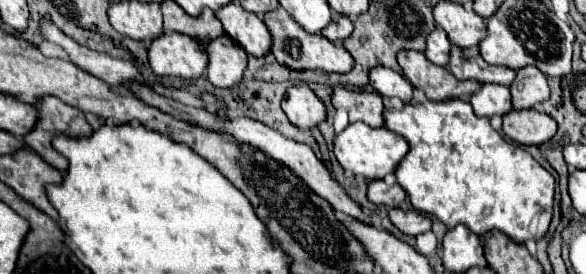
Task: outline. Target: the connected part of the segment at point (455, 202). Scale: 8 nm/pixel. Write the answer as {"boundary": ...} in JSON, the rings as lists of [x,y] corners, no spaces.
{"boundary":[[[451,99],[451,101],[425,101],[421,105],[407,103],[403,109],[385,109],[385,125],[389,131],[401,135],[409,143],[409,153],[397,165],[395,175],[397,183],[409,195],[409,201],[419,213],[435,215],[447,229],[457,225],[465,225],[477,237],[485,237],[485,233],[501,231],[515,243],[523,245],[529,239],[543,239],[549,231],[549,223],[553,217],[553,195],[555,195],[555,179],[553,175],[541,167],[531,153],[521,149],[519,145],[507,143],[489,123],[489,119],[477,117],[473,107],[467,101]]]}

